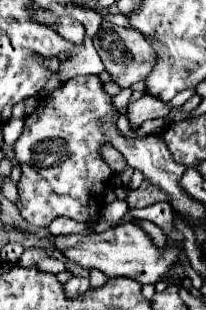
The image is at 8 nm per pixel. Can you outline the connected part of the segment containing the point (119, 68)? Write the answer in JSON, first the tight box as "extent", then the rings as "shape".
{"extent":[92,21,156,87],"shape":[[[104,21],[100,31],[94,35],[92,41],[94,41],[96,51],[100,53],[100,57],[104,61],[106,73],[112,77],[112,81],[118,87],[130,87],[132,83],[142,81],[150,73],[150,69],[154,67],[156,55],[150,47],[148,39],[144,35],[140,35],[138,31],[130,29],[130,27],[118,27],[118,25],[112,25],[112,23]]]}

